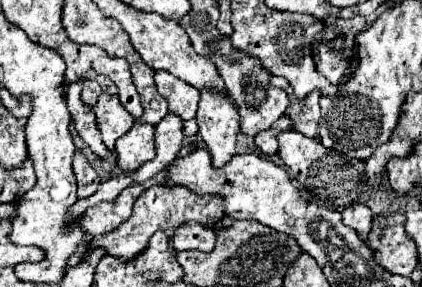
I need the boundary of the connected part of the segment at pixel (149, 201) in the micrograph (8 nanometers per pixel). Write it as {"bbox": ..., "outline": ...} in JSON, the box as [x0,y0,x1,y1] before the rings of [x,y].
{"bbox":[82,186,224,260],"outline":[[[150,186],[148,192],[144,192],[140,196],[140,200],[134,204],[134,212],[132,212],[130,220],[106,236],[94,236],[90,240],[90,244],[86,246],[86,254],[82,256],[82,260],[86,260],[86,256],[94,248],[104,248],[106,254],[110,254],[118,260],[134,260],[134,256],[142,254],[148,248],[148,240],[156,230],[162,230],[168,236],[172,236],[176,228],[180,228],[188,222],[212,226],[222,216],[224,216],[224,200],[218,196],[194,196],[194,192],[188,192],[186,188]]]}

